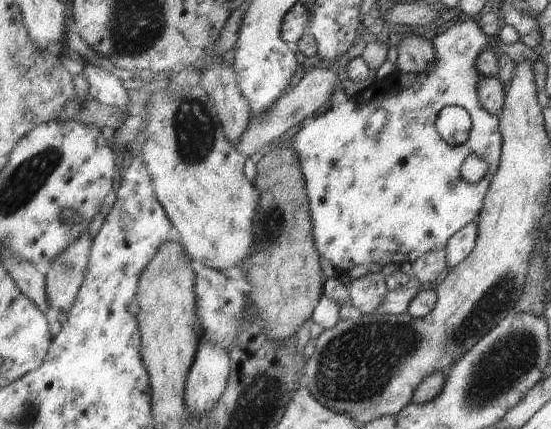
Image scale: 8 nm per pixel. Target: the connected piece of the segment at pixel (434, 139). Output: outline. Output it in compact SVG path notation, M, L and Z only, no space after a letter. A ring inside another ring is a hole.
M474 17L472 21L463 21L457 23L444 33L436 36L431 36L435 47L435 57L433 63L426 71L419 74L413 74L402 71L394 71L391 75L388 75L385 79L374 81L369 87L363 89L357 94L350 96L342 84L335 87L334 94L331 95L330 108L325 114L322 114L319 118L306 124L299 132L295 133L290 139L290 145L296 150L298 159L300 160L301 167L303 168L303 174L307 180L307 188L309 191L309 199L311 200L311 218L313 221L313 232L316 240L316 245L319 248L321 255L326 258L334 267L336 273L346 274L350 273L354 267L360 267L360 265L380 265L380 267L386 267L386 265L401 265L402 263L413 264L422 254L434 250L444 250L451 241L452 236L458 233L463 227L466 227L469 223L476 222L479 219L479 215L484 207L484 202L488 192L491 190L491 183L499 170L501 157L503 154L503 132L500 129L500 120L498 116L495 116L483 106L482 100L479 98L479 83L482 79L482 75L477 70L477 61L480 54L495 41L484 33L483 28L480 27L477 19ZM448 106L462 106L468 113L470 113L473 128L471 129L470 139L459 146L453 146L446 143L446 140L439 134L437 130L438 114ZM378 109L385 109L387 111L387 120L379 131L378 137L367 137L366 131L370 127L370 119L374 113L378 113ZM470 153L475 153L480 158L484 159L488 165L488 173L478 183L468 183L464 181L464 177L460 175L460 167L464 165L466 157Z

